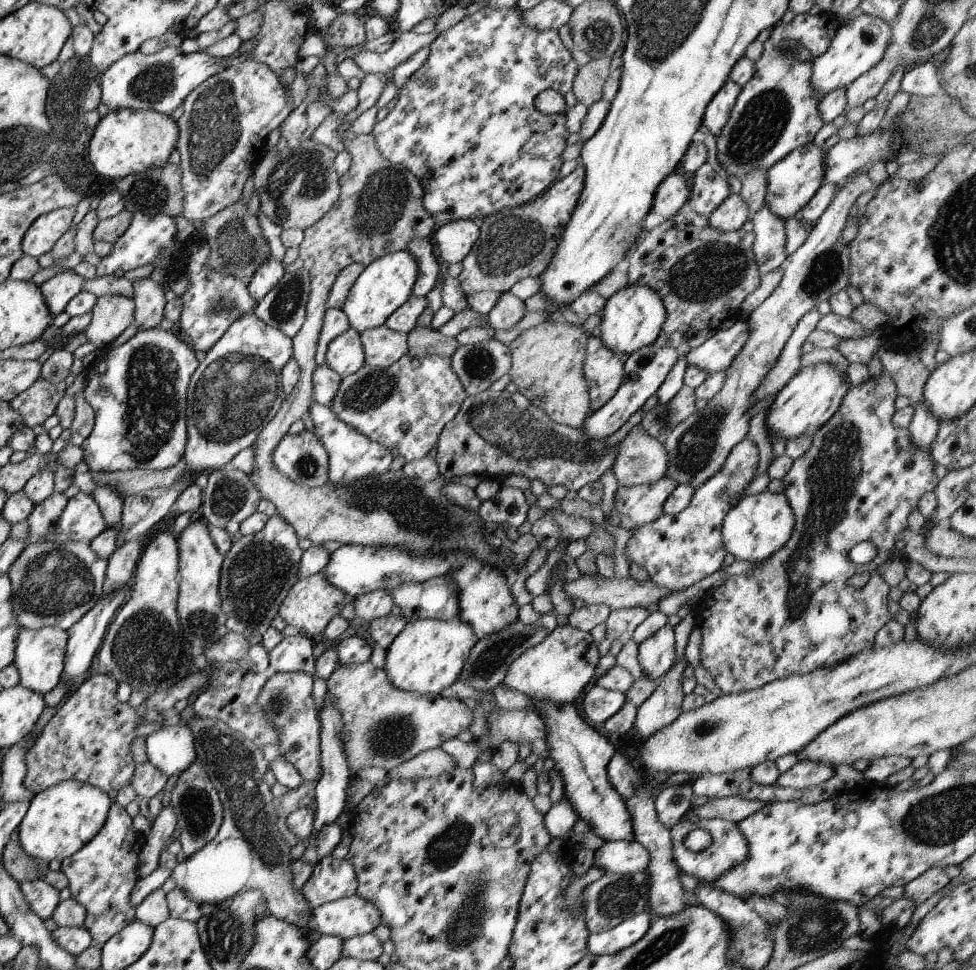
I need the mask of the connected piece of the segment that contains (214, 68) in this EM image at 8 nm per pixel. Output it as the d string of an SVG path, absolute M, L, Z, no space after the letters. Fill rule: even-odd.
M165 46L155 54L145 55L141 52L125 54L112 62L107 70L97 77L100 86L100 102L109 111L129 108L132 110L155 110L169 115L177 106L183 103L187 94L203 80L215 75L220 70L219 59L213 58L201 51L183 54L179 48Z

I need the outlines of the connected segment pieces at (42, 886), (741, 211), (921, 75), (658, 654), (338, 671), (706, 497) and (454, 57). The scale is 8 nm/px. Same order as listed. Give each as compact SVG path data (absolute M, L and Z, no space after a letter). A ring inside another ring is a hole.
M43 879L17 883L28 908L41 921L51 918L59 904L58 891L46 884Z
M730 194L727 199L709 216L707 224L715 230L730 232L740 229L747 221L747 206L739 194Z
M933 61L919 63L907 68L901 76L899 91L919 97L942 94L941 84L939 84Z
M666 623L637 646L637 661L646 679L654 680L672 668L675 659L673 629Z
M369 661L337 666L325 684L327 685L326 696L331 700L333 710L339 710L341 714L339 738L343 742L345 762L353 774L360 768L371 768L371 766L389 771L420 752L440 747L443 742L455 738L459 732L467 729L475 715L474 710L467 708L459 700L395 688L383 674L383 670L375 668Z
M745 436L731 448L720 470L693 490L691 500L682 512L674 516L662 513L648 524L631 528L632 535L624 547L625 558L643 568L653 584L670 593L685 590L719 570L726 554L720 536L723 518L742 500L743 489L755 475L757 461L757 448Z
M491 6L481 8L481 10L473 12L471 16L463 17L462 20L459 20L457 24L445 30L445 32L439 33L439 36L429 44L429 54L425 62L409 76L400 88L397 88L394 106L391 107L391 110L381 122L377 122L373 126L372 136L374 137L375 146L379 154L388 162L407 168L411 175L419 180L423 190L423 208L433 218L434 226L441 227L441 224L460 219L470 219L478 222L499 210L514 208L525 204L525 202L532 201L556 182L563 162L561 154L566 146L565 141L568 136L564 126L566 121L565 114L539 114L535 110L535 106L533 106L533 98L543 88L553 88L563 96L566 109L572 108L576 104L576 99L571 92L571 86L577 72L577 63L571 58L571 51L561 44L557 31L547 28L547 30L539 32L539 30L529 28L521 20L521 10L517 7L509 8L509 10L491 8Z

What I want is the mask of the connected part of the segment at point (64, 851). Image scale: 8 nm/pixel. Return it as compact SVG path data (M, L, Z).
M76 779L59 782L35 793L16 829L24 855L49 863L51 860L61 862L75 854L103 828L109 806L111 802L107 794Z

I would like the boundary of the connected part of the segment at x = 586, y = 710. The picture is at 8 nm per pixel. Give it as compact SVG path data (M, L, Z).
M595 685L593 688L589 688L583 697L583 716L591 724L605 723L619 711L619 708L625 704L625 700L623 693L609 691Z

